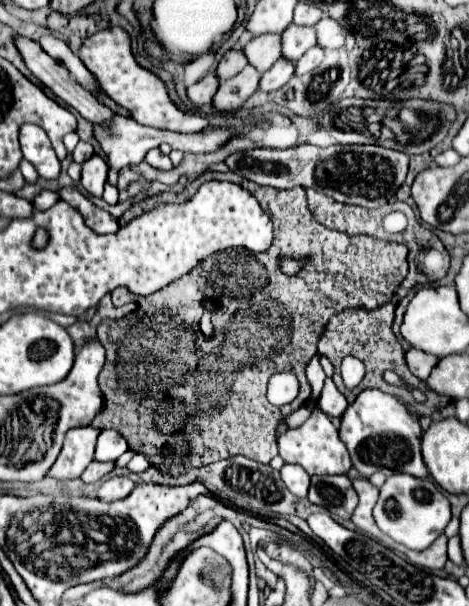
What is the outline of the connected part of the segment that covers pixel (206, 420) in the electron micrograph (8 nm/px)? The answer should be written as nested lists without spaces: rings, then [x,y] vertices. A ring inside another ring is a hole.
[[[204,172],[200,178],[190,182],[184,192],[165,192],[134,204],[130,210],[126,210],[118,218],[118,224],[126,226],[130,220],[142,216],[144,212],[150,211],[159,203],[183,203],[184,200],[190,198],[190,194],[196,194],[198,188],[208,180],[232,180],[250,191],[274,222],[274,242],[266,252],[258,252],[258,254],[244,252],[244,250],[240,250],[240,252],[228,250],[228,252],[212,254],[212,256],[208,256],[208,260],[200,262],[194,268],[194,272],[188,272],[188,276],[174,280],[172,284],[168,284],[166,288],[162,288],[150,296],[138,296],[126,288],[116,288],[112,292],[112,302],[138,302],[138,308],[120,320],[102,320],[98,326],[98,340],[106,348],[106,364],[98,378],[100,390],[104,394],[104,410],[92,420],[94,428],[112,428],[112,430],[120,432],[126,438],[128,448],[132,452],[144,454],[152,466],[156,466],[158,470],[168,472],[172,476],[196,470],[200,466],[206,466],[206,464],[212,464],[212,462],[218,462],[222,458],[236,456],[236,454],[242,454],[256,462],[268,464],[278,454],[278,442],[276,442],[278,424],[298,406],[306,404],[306,400],[310,396],[310,384],[306,382],[304,368],[310,362],[310,358],[316,356],[318,352],[320,352],[320,356],[326,356],[334,364],[332,380],[336,382],[338,390],[346,396],[348,404],[352,404],[354,398],[362,390],[378,388],[394,398],[400,398],[408,406],[408,410],[418,418],[424,414],[430,416],[432,410],[438,412],[448,406],[450,400],[446,396],[440,396],[440,394],[428,390],[428,386],[424,382],[420,382],[416,376],[412,376],[412,372],[408,370],[406,360],[404,360],[404,350],[392,334],[392,320],[394,320],[396,304],[408,294],[408,290],[414,284],[428,282],[427,276],[418,272],[418,268],[414,264],[414,256],[424,248],[446,250],[444,244],[440,242],[440,238],[436,234],[432,234],[430,230],[426,230],[416,220],[416,216],[408,204],[396,202],[396,210],[402,210],[408,218],[406,232],[398,234],[398,242],[402,242],[402,244],[396,244],[396,242],[386,242],[386,240],[390,240],[390,234],[386,234],[380,224],[382,218],[394,210],[392,204],[386,204],[378,210],[368,210],[362,206],[350,206],[344,202],[336,202],[312,188],[308,188],[306,192],[304,192],[304,188],[278,190],[278,188],[252,184],[252,181],[242,178],[242,176],[236,176],[234,172],[226,172],[226,174]],[[204,300],[212,300],[218,304],[218,310],[212,314],[214,316],[212,322],[214,322],[214,330],[216,330],[214,340],[206,340],[198,328],[198,322],[204,314]],[[344,356],[354,356],[354,358],[362,360],[366,366],[366,376],[362,378],[358,388],[350,390],[342,382],[340,364],[342,364]],[[284,370],[294,372],[298,376],[300,392],[292,400],[292,404],[274,406],[266,398],[266,384],[268,384],[270,376],[274,376],[276,372],[284,372]],[[386,370],[396,372],[412,388],[422,390],[426,394],[426,402],[414,400],[414,396],[408,388],[388,384],[382,376]]]

